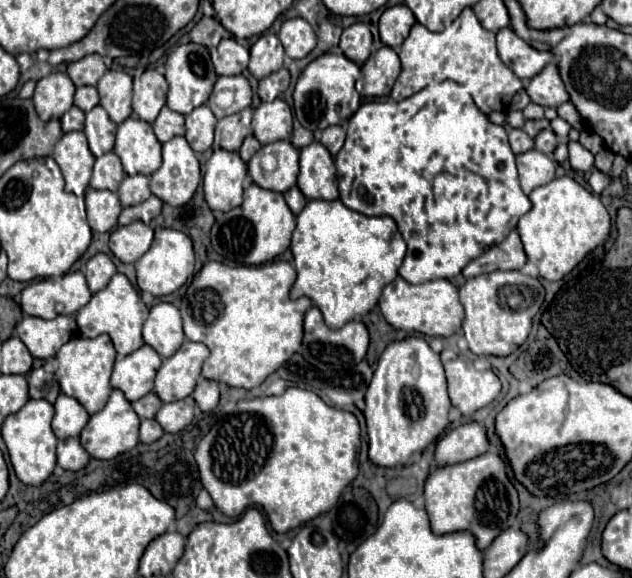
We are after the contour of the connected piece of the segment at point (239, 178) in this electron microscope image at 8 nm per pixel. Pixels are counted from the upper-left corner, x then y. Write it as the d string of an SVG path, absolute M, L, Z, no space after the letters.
M217 149L205 163L203 189L205 201L213 211L229 211L243 201L243 179L247 165L239 153Z

